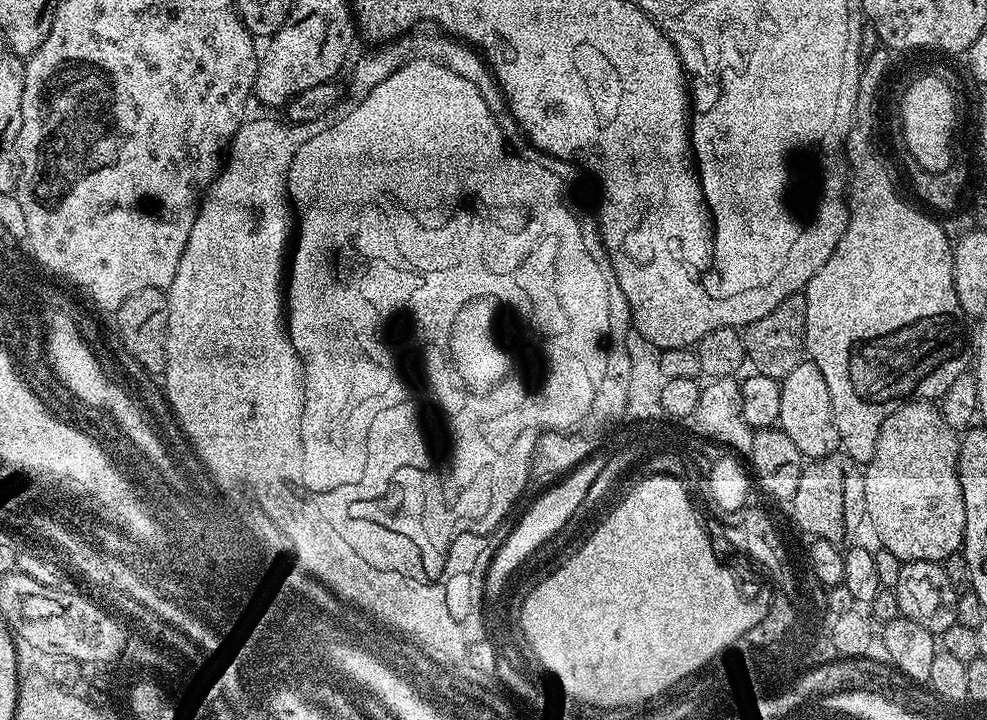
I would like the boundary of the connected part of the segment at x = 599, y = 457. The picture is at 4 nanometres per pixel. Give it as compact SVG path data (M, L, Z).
M597 450L592 453L586 460L581 460L579 464L573 468L567 476L561 479L559 482L553 484L550 489L541 495L544 500L538 496L537 500L540 504L536 503L533 499L532 503L536 505L536 512L532 512L532 524L528 524L528 520L523 517L519 517L524 521L524 524L516 520L511 525L511 529L516 531L516 536L513 536L510 532L512 540L516 540L516 552L501 552L498 548L494 552L494 560L487 565L487 569L492 572L492 584L482 584L482 588L492 588L492 592L498 593L499 597L503 597L506 592L506 585L508 581L504 578L504 568L517 568L521 567L524 559L531 554L535 548L540 548L547 542L551 536L556 536L564 527L568 524L568 519L579 510L580 506L585 503L587 498L587 491L590 490L590 486L593 485L594 480L598 476L598 470L602 469L606 456L603 451Z

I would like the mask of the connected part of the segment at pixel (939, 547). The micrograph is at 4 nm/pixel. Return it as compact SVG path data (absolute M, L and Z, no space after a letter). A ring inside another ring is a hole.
M910 400L893 407L890 418L882 422L882 430L878 434L878 446L874 450L874 458L871 464L863 469L864 485L866 486L866 513L867 523L872 523L876 536L880 539L879 547L885 552L894 554L901 562L909 560L935 560L943 562L948 556L961 551L964 546L964 531L966 530L966 502L962 498L962 486L960 485L960 440L957 429L948 425L946 418L942 418L939 407L931 400Z

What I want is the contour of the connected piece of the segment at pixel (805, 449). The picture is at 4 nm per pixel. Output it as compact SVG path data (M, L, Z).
M807 358L801 360L798 366L794 366L794 370L790 370L790 374L786 374L786 378L780 381L780 393L782 394L782 410L778 427L790 438L790 442L794 442L794 446L798 446L798 450L809 461L821 460L824 456L831 456L840 448L840 439L838 438L838 426L834 426L834 410L830 406L830 390L826 386L826 378L822 378L822 370L818 370L818 366L813 360Z

